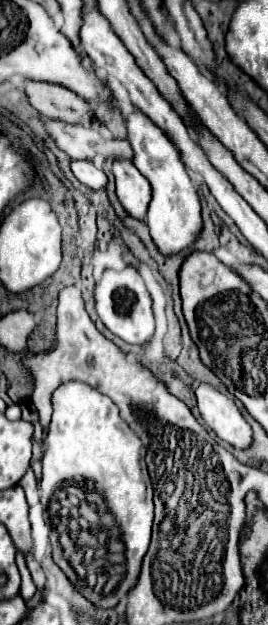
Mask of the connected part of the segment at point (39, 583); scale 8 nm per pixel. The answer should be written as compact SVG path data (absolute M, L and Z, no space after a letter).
M27 556L27 560L29 560L29 570L31 570L31 576L33 576L35 586L37 588L43 588L45 586L45 572L43 572L43 568L35 562L33 556Z

